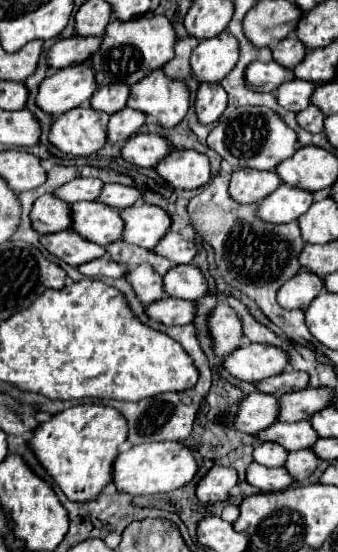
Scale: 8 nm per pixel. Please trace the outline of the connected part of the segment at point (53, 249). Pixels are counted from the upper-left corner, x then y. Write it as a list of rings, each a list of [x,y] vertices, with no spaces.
[[[73,229],[51,233],[51,235],[41,235],[41,243],[51,255],[75,267],[105,255],[105,247],[85,241],[79,233],[73,233]]]

